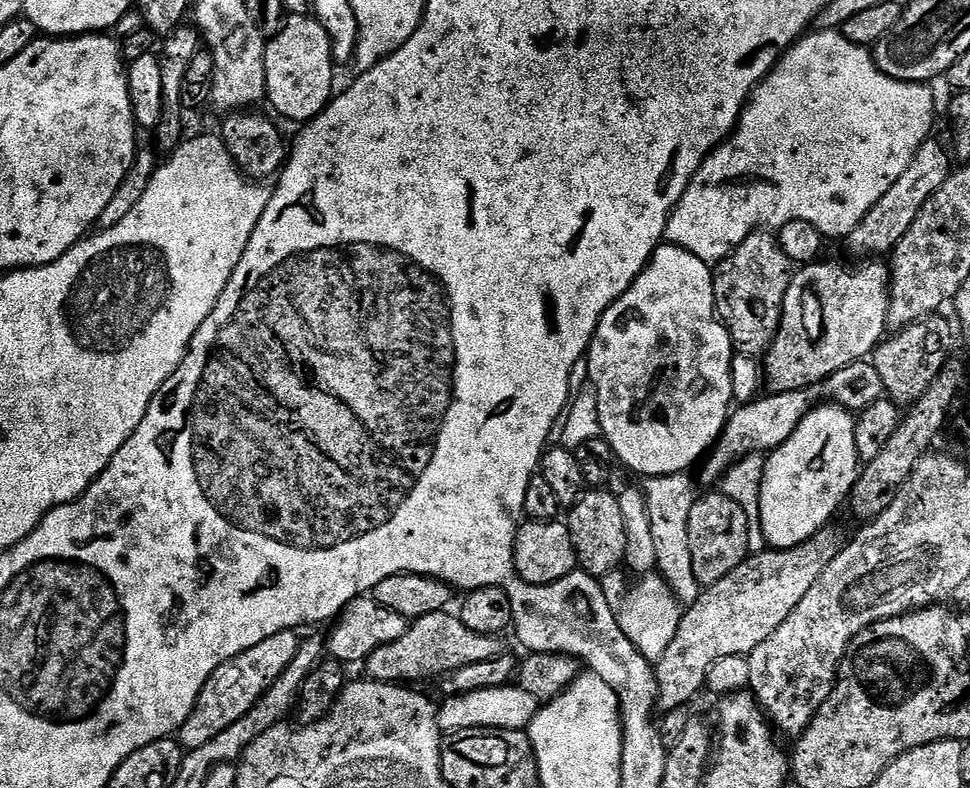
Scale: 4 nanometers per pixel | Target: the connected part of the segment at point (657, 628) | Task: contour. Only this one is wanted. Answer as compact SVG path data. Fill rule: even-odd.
M617 570L601 577L603 593L606 600L619 619L622 632L630 638L630 642L648 660L658 662L666 652L667 646L674 640L683 616L683 607L673 595L671 588L659 573L651 572L643 575L638 584L626 590L625 573Z

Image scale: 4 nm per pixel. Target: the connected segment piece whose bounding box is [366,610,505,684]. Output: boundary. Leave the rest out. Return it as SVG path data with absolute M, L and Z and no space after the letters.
M445 610L438 614L426 614L426 618L411 621L406 634L402 634L398 642L378 646L378 650L374 650L374 654L368 656L367 675L384 684L412 682L408 680L434 679L435 681L462 666L474 666L474 662L486 662L505 651L500 636L478 634L470 630L470 626L463 624L459 615L452 613L451 616L450 613L451 611Z

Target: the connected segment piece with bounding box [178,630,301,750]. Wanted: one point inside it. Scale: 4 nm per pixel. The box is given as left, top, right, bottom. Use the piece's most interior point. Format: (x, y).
(237, 685)

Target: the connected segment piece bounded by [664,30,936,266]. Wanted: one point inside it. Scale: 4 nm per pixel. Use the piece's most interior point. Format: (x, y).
(821, 139)

